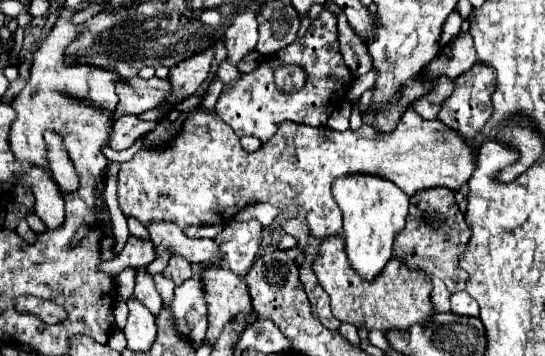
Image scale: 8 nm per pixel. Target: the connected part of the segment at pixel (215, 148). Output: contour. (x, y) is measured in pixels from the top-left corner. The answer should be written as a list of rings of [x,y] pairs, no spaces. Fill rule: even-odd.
[[[411,107],[401,115],[397,127],[391,131],[391,133],[381,133],[379,129],[375,129],[373,125],[363,125],[361,129],[357,131],[335,131],[335,129],[329,129],[329,127],[309,127],[309,125],[301,125],[301,123],[293,123],[293,121],[283,121],[279,131],[267,141],[263,143],[257,151],[253,153],[247,153],[241,143],[239,143],[239,137],[235,135],[235,131],[223,123],[215,113],[207,115],[203,111],[195,111],[189,119],[183,121],[183,127],[181,131],[177,133],[177,137],[173,137],[169,143],[163,143],[163,145],[149,145],[149,147],[143,147],[137,151],[137,155],[131,159],[131,161],[125,161],[121,163],[121,169],[119,169],[119,179],[117,179],[117,199],[119,199],[119,207],[121,211],[125,213],[125,217],[133,217],[137,219],[139,223],[143,223],[145,227],[151,225],[151,223],[161,223],[161,221],[169,221],[169,223],[175,223],[179,225],[181,229],[187,229],[191,225],[227,225],[241,209],[249,207],[249,205],[257,205],[257,203],[269,203],[273,207],[277,207],[281,213],[273,219],[273,223],[269,225],[271,231],[275,229],[281,229],[289,219],[305,219],[307,227],[309,227],[309,235],[315,237],[315,239],[329,239],[329,237],[335,237],[341,233],[341,211],[331,195],[331,185],[337,177],[345,177],[345,175],[377,175],[377,177],[383,177],[391,183],[395,183],[399,189],[403,189],[407,195],[415,195],[417,191],[425,191],[425,189],[431,189],[431,187],[447,187],[447,189],[455,189],[459,191],[459,187],[463,183],[469,181],[469,177],[473,175],[475,171],[475,157],[471,155],[471,147],[467,147],[467,143],[463,143],[463,139],[459,139],[459,135],[455,135],[455,131],[451,131],[449,127],[443,127],[443,123],[439,123],[437,119],[435,121],[427,121],[423,119],[421,115],[417,115],[415,111],[411,111]]]

